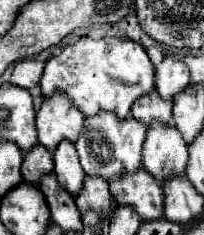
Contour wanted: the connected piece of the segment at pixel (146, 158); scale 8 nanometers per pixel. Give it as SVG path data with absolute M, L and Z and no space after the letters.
M153 122L147 128L147 138L143 142L143 166L159 180L185 172L187 144L177 132L179 130L175 126L161 122Z

